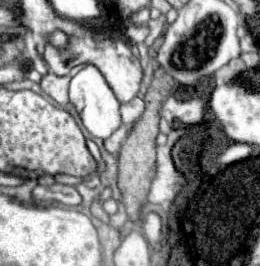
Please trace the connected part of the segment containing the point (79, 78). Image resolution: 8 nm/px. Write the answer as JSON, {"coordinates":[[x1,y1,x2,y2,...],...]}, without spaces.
{"coordinates":[[92,64,84,66,70,80,70,102,76,106,82,124,94,138,106,140,116,128,120,128,120,102,100,70]]}

